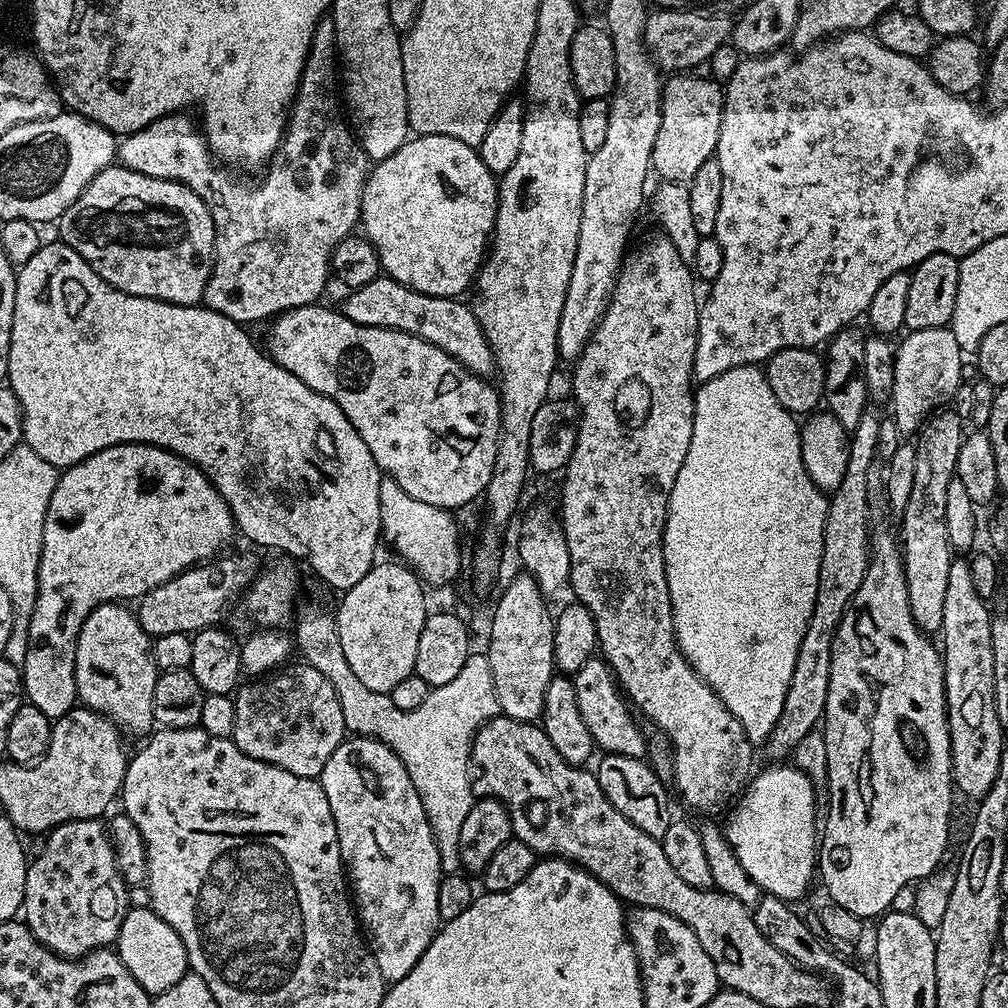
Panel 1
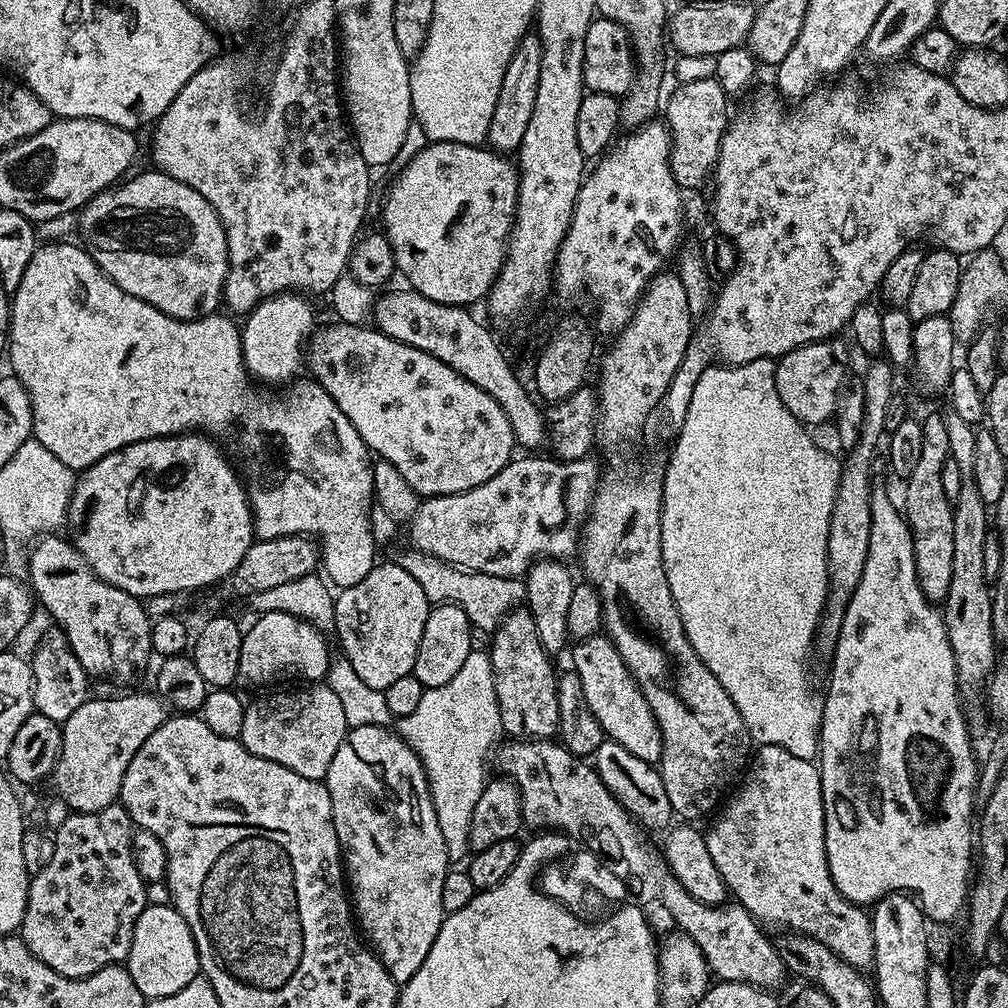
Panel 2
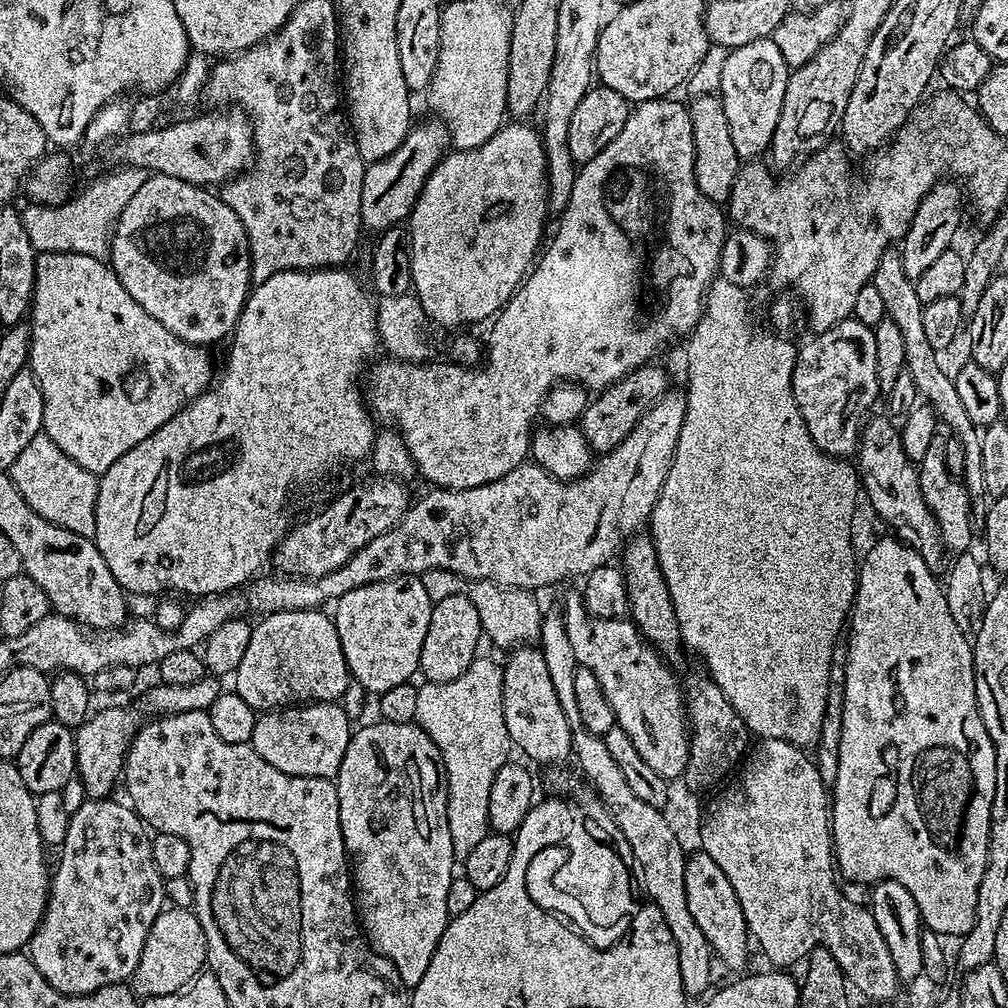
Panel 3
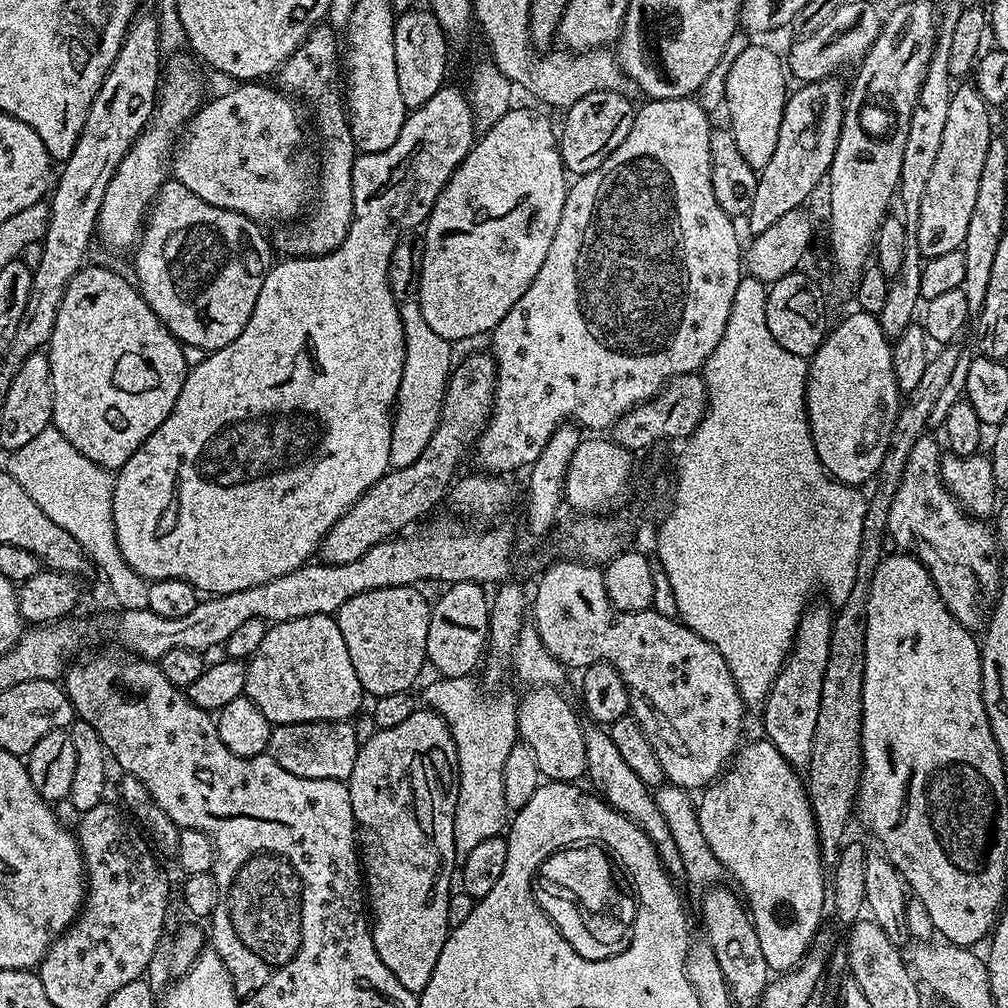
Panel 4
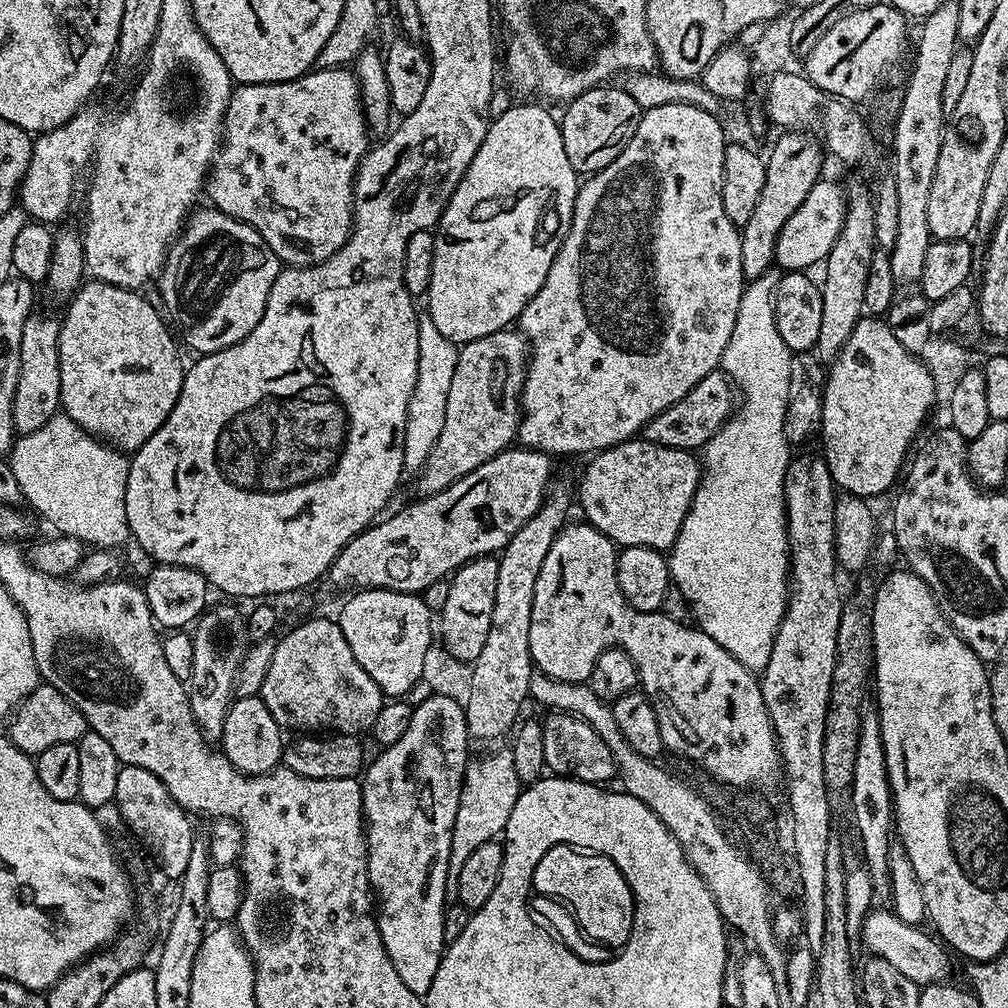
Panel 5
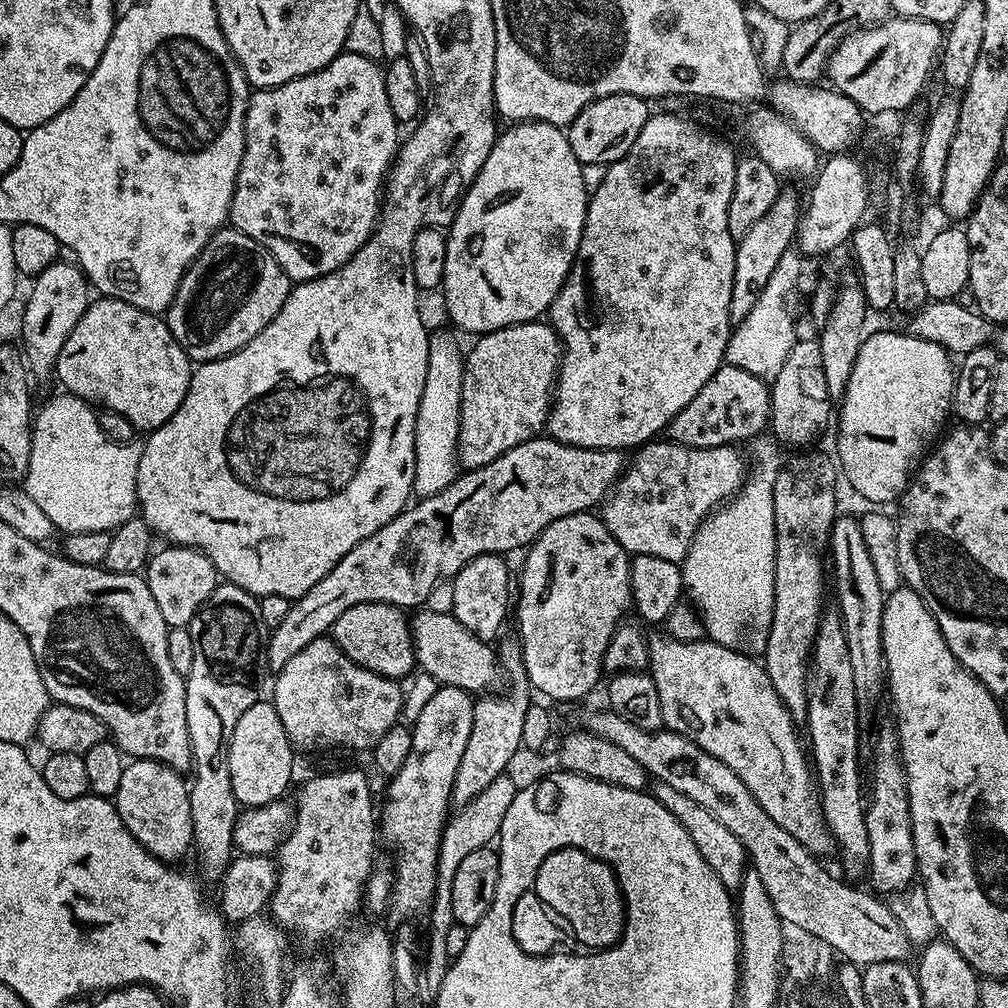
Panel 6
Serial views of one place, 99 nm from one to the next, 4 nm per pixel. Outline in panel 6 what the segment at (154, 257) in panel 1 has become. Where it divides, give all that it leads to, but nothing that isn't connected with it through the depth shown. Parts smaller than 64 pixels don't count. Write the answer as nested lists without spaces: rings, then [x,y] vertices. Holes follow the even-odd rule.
[[[225,226],[212,235],[200,251],[200,257],[184,272],[182,282],[174,294],[172,304],[166,313],[166,323],[176,341],[184,348],[188,359],[193,362],[217,360],[238,351],[261,332],[282,310],[286,298],[291,294],[294,284],[278,266],[278,262],[254,238],[246,238],[231,226]]]

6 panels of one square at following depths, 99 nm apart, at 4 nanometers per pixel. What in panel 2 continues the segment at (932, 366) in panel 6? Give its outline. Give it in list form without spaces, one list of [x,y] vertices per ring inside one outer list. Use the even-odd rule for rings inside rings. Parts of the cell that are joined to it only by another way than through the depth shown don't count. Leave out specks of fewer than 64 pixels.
[[[840,338],[819,340],[813,344],[807,344],[801,348],[790,350],[784,356],[776,360],[776,385],[778,396],[784,403],[784,411],[792,417],[798,418],[801,425],[824,424],[828,419],[837,415],[842,403],[842,393],[845,391],[844,383],[848,380],[848,348],[840,341]]]

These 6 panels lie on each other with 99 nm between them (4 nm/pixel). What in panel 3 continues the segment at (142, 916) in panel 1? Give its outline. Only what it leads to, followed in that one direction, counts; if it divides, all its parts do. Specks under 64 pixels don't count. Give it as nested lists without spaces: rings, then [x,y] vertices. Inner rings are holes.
[[[165,906],[146,934],[146,946],[142,946],[142,958],[138,958],[136,967],[135,987],[141,993],[144,991],[145,997],[183,992],[205,971],[207,959],[206,934],[198,922],[195,911],[191,907]]]

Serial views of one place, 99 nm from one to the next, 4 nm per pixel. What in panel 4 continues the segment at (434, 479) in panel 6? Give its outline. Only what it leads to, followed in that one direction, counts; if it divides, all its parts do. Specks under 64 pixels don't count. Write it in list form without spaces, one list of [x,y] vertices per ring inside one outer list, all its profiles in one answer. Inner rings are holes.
[[[405,299],[400,304],[400,317],[404,331],[404,365],[402,382],[398,382],[390,430],[392,468],[410,466],[410,462],[418,462],[418,458],[426,450],[436,427],[440,425],[440,412],[444,409],[444,391],[454,367],[453,345],[446,338],[434,334],[432,324],[422,318],[419,299]]]

